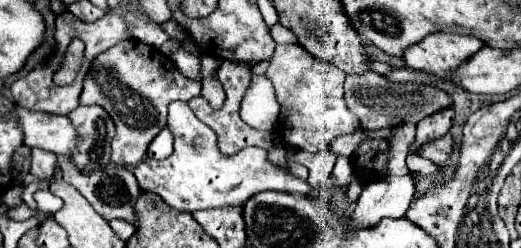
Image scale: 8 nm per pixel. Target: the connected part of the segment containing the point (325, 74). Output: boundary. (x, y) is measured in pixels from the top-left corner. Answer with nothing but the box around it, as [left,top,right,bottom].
[266,45,358,153]

